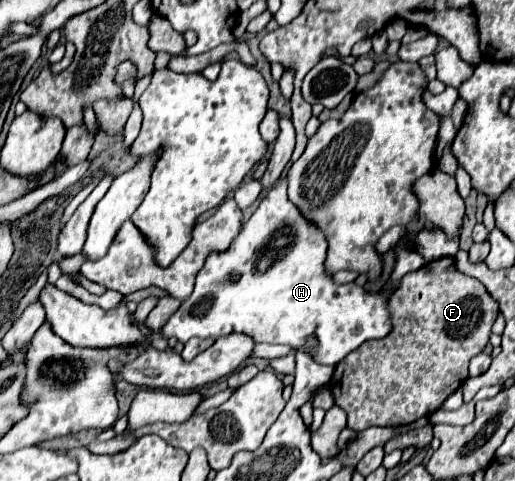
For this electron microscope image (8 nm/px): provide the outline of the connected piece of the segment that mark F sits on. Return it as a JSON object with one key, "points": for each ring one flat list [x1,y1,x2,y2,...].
{"points":[[436,259,426,267,408,273,402,285,390,297,392,335,376,341,366,341,334,367,328,383,336,397,336,405,346,411,348,427,360,433,368,427,390,427,412,423,428,417,468,379,468,363,488,343,492,323,498,317,498,303,488,295,480,281,460,273,452,259]]}

